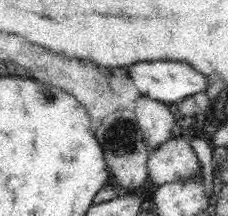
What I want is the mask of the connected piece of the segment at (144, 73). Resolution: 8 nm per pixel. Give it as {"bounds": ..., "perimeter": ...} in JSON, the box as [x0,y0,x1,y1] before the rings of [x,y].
{"bounds":[126,60,207,108],"perimeter":[[[159,60],[156,62],[139,62],[126,66],[127,77],[139,90],[141,97],[157,100],[172,108],[176,108],[183,99],[196,94],[201,94],[207,90],[206,76],[197,72],[195,68],[187,63]]]}

